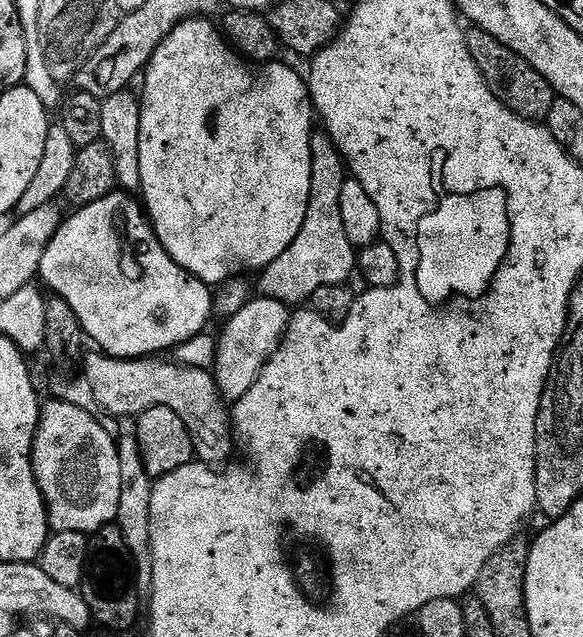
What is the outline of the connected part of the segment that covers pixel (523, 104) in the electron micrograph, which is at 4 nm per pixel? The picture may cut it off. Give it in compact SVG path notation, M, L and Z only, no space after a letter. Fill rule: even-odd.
M479 28L469 29L464 39L466 48L470 48L470 56L474 56L474 64L478 64L478 72L482 72L490 92L494 92L494 96L498 96L498 100L502 100L502 104L510 108L510 112L531 122L543 123L548 117L550 108L554 108L558 95L544 79L542 72L530 68L530 64L526 64L526 60L518 56L518 52L494 40L494 36L482 32Z

